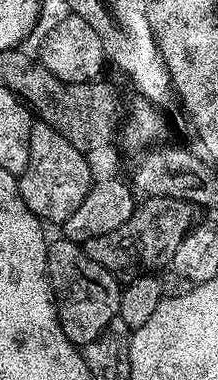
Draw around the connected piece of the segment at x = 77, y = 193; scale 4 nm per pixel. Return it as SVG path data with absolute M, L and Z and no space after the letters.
M37 120L31 128L31 152L27 160L27 168L19 176L19 189L23 196L23 204L42 223L57 222L64 224L67 216L83 204L83 196L93 187L95 173L89 167L86 151L75 148L67 136L59 136L55 128Z

